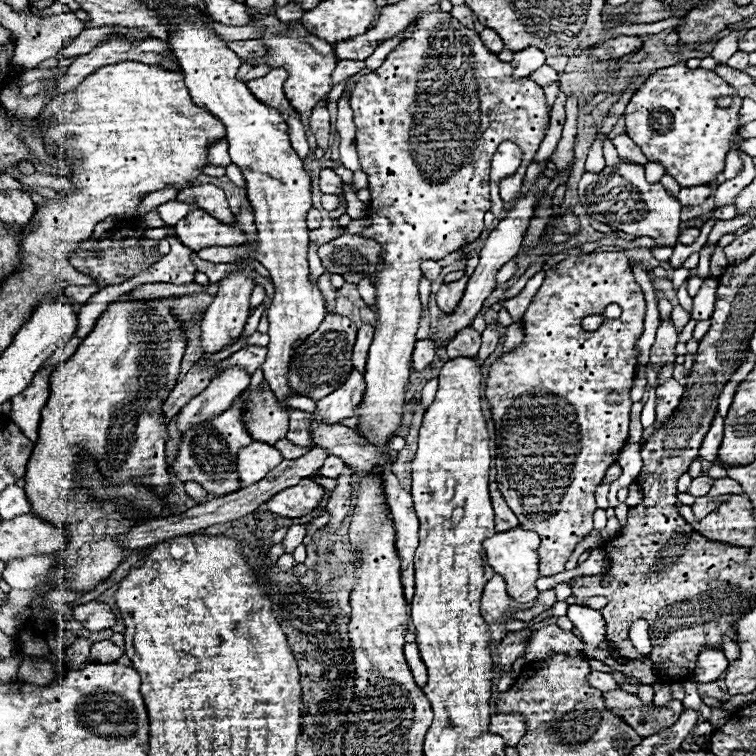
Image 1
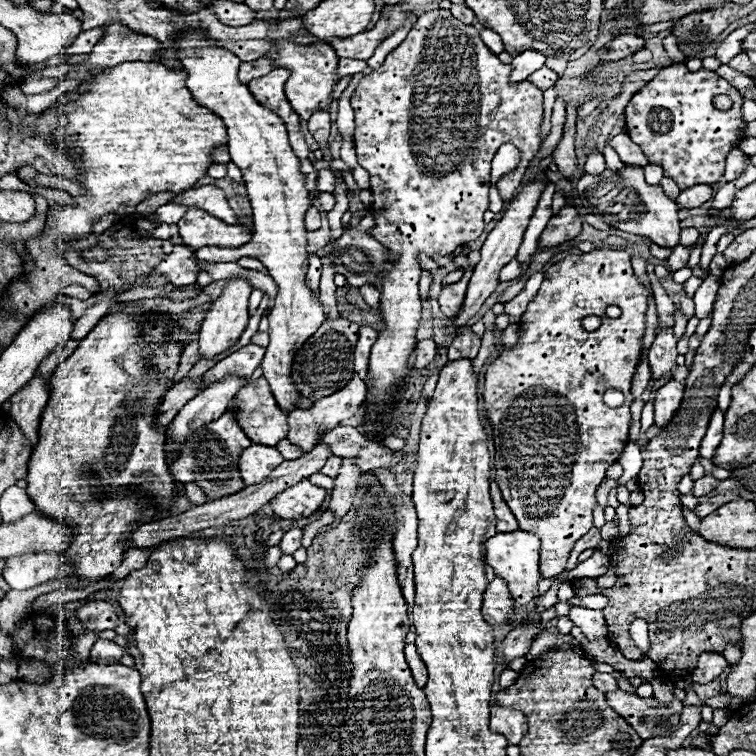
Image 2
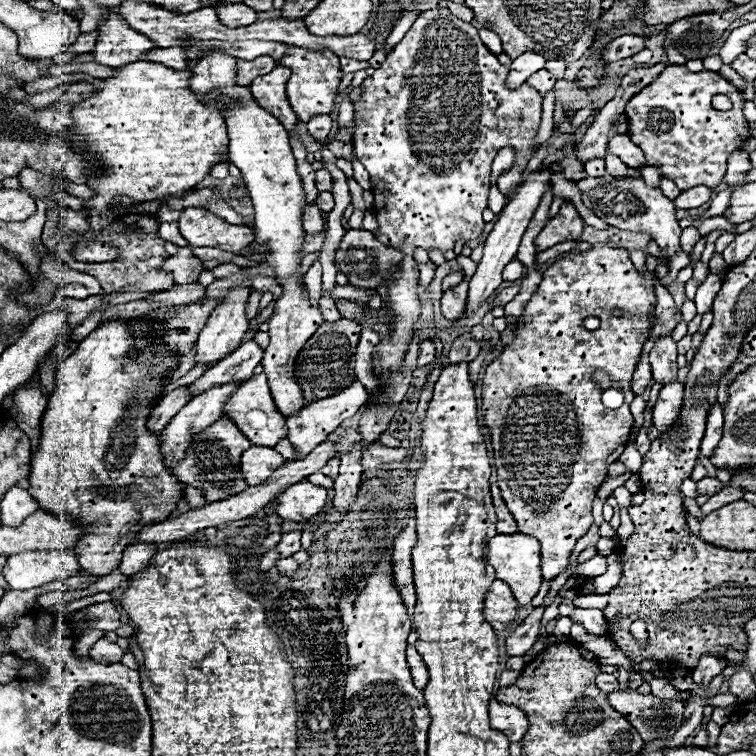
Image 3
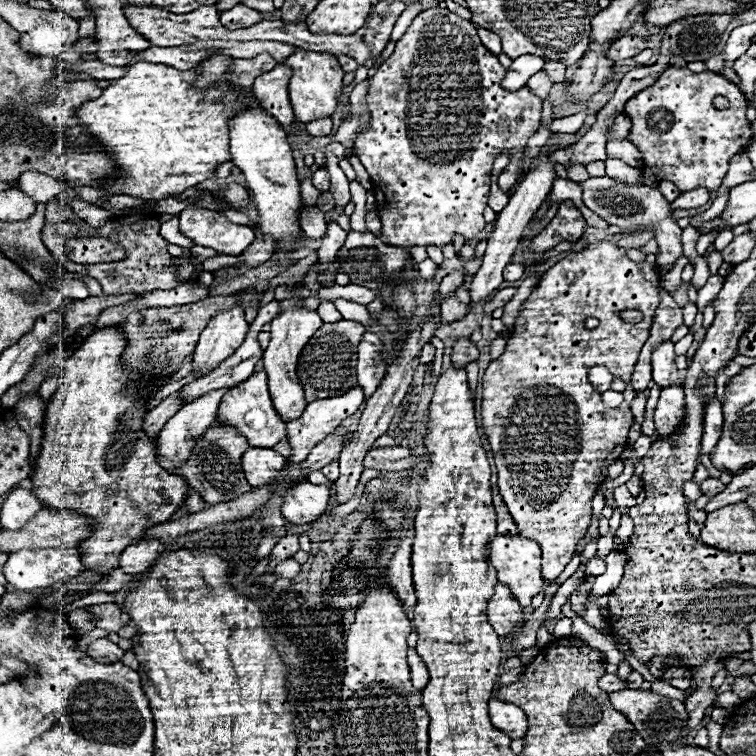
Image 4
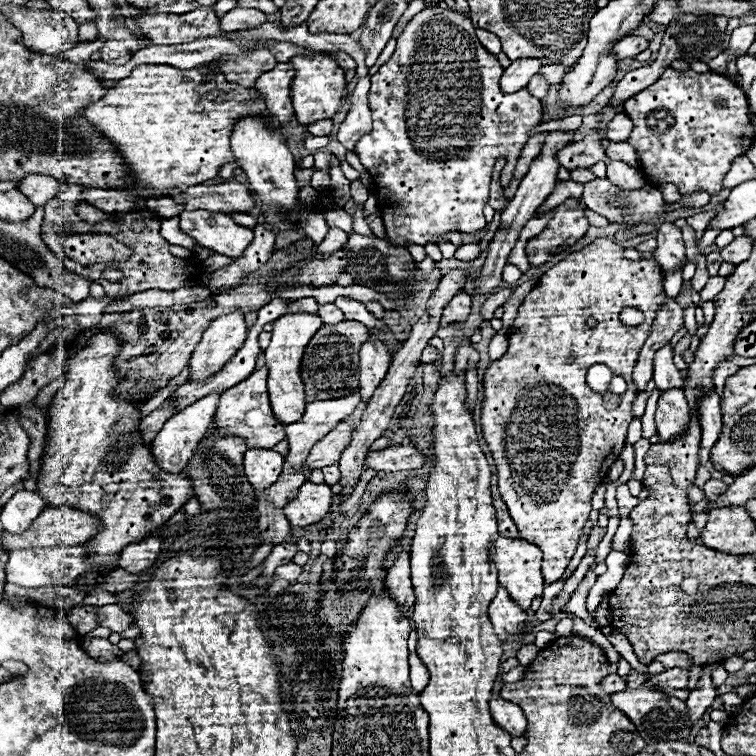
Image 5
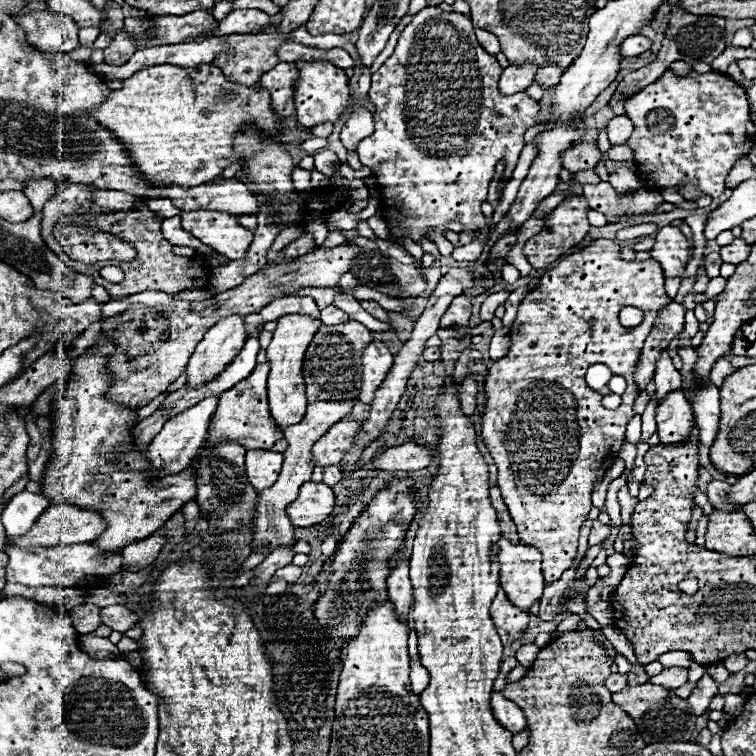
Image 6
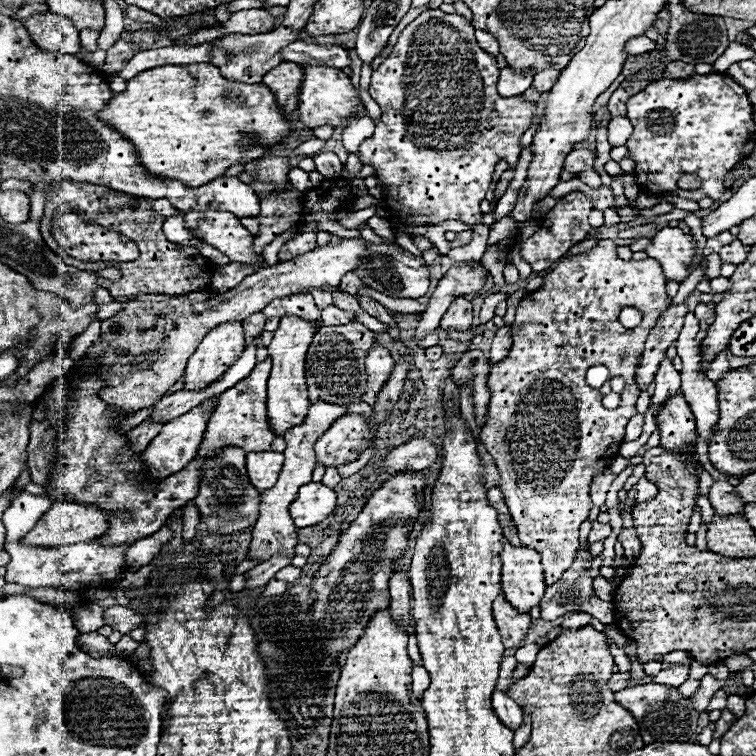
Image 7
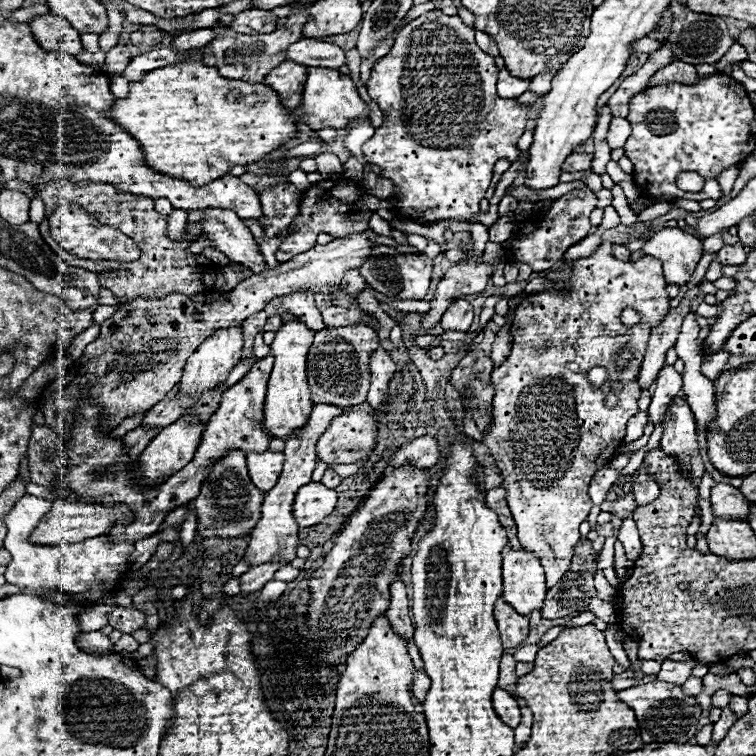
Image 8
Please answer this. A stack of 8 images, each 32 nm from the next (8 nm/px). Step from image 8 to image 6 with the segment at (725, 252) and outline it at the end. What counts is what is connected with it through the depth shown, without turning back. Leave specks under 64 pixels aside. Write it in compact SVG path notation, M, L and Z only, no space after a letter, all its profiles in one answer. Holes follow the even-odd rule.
M734 238L732 244L720 248L720 256L728 264L740 264L750 256L750 244L744 238Z

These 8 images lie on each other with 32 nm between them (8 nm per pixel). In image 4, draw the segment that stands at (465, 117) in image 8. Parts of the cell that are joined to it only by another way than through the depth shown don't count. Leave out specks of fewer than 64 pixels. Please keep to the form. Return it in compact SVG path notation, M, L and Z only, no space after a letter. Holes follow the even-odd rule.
M430 8L420 12L414 22L410 24L410 28L406 30L406 34L396 42L396 50L392 52L392 56L376 70L374 76L368 78L368 94L366 94L366 108L368 108L368 128L360 130L354 142L354 154L360 158L360 162L364 164L364 168L368 170L372 184L374 184L374 196L376 196L376 212L382 224L380 236L382 242L386 242L388 246L398 246L404 248L408 254L412 250L412 246L438 246L444 248L448 244L452 244L454 234L460 234L464 238L476 238L486 222L482 218L482 210L488 206L488 188L490 188L490 170L494 164L494 158L502 152L502 150L510 150L512 152L512 162L510 166L504 170L500 188L504 192L508 192L518 180L520 180L520 164L524 160L524 150L528 144L528 138L536 134L538 126L540 126L540 116L542 116L542 98L538 98L528 86L522 86L516 92L508 92L502 88L502 78L506 76L506 68L498 62L498 58L488 52L478 34L476 28L470 20L462 20L460 16L452 14L448 8Z

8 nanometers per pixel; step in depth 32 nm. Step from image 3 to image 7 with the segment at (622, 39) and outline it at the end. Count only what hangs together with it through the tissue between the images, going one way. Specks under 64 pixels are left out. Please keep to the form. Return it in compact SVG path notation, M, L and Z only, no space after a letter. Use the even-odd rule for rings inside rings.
M636 36L636 38L630 38L630 40L626 42L624 50L626 50L628 56L638 56L638 54L644 54L644 52L652 52L654 46L656 46L656 44L654 44L650 38L646 38L646 36Z

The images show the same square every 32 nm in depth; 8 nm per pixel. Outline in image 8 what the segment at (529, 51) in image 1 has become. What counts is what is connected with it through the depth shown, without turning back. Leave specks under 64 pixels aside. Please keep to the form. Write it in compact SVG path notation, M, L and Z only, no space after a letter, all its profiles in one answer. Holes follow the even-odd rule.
M500 70L498 76L498 96L500 98L518 98L522 92L526 92L530 86L530 80L516 78L508 70Z

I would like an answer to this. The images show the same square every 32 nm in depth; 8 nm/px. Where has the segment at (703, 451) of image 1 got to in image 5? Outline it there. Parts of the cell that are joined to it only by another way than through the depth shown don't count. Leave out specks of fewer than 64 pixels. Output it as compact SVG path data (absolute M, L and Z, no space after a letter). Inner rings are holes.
M716 392L706 394L702 398L698 412L700 412L700 426L702 426L702 448L712 450L722 429L721 397Z

